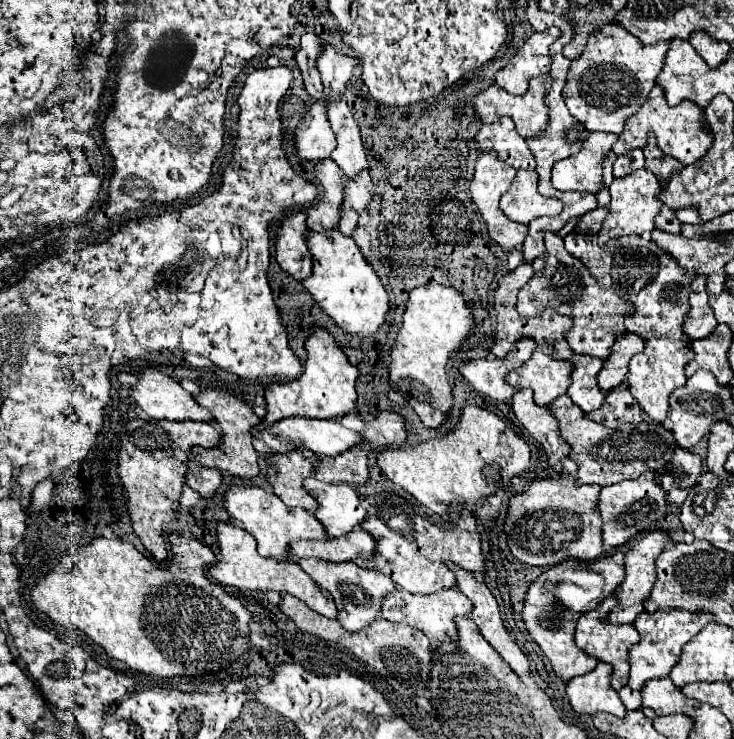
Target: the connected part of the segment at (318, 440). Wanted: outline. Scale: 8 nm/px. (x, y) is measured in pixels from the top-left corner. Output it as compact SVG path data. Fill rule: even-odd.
M286 418L272 424L267 428L257 430L252 428L250 430L253 437L253 446L259 453L262 452L276 452L276 454L288 454L292 450L298 448L306 448L312 450L318 456L338 456L344 454L348 448L356 446L362 442L362 436L354 430L344 428L340 422L336 420L304 420L304 418Z

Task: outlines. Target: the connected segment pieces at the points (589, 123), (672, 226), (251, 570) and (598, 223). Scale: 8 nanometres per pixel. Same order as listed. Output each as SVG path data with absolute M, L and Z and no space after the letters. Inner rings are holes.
M606 24L604 28L596 30L588 38L582 56L572 60L566 76L562 96L570 114L584 124L588 132L604 130L620 134L624 130L624 120L640 110L646 96L654 88L668 48L670 42L644 46L640 40L636 40L636 36L620 28L620 24Z
M662 206L660 214L656 216L656 228L670 232L670 234L678 234L680 232L680 220L676 220L674 210L670 210L668 206Z
M222 522L216 528L218 528L218 544L222 550L222 558L216 564L212 564L208 570L216 582L226 584L226 586L234 586L240 590L288 592L288 594L296 596L298 600L302 600L308 608L316 610L318 614L322 614L326 618L334 620L338 616L338 608L336 608L332 596L328 596L328 592L324 592L324 588L320 588L296 562L282 564L282 562L276 562L270 558L262 558L256 550L254 536L250 532L234 526L234 524Z
M608 206L604 208L596 208L588 214L584 214L578 222L576 222L576 228L572 230L574 234L578 232L584 232L584 234L598 234L600 228L602 228L602 220L608 216Z

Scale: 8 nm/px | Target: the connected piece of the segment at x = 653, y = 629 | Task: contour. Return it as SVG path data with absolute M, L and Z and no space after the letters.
M656 610L656 612L642 612L634 628L640 634L640 642L630 648L630 682L628 686L632 690L640 690L648 680L652 678L666 678L670 668L680 658L682 646L692 640L708 622L712 622L712 616L694 616L686 610Z

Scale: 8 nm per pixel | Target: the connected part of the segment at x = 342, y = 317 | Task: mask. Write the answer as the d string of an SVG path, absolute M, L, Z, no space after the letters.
M340 230L324 234L308 232L308 248L314 258L314 272L308 280L304 280L306 290L344 332L360 338L374 338L390 312L388 292L384 290L376 270L362 258L356 242Z

